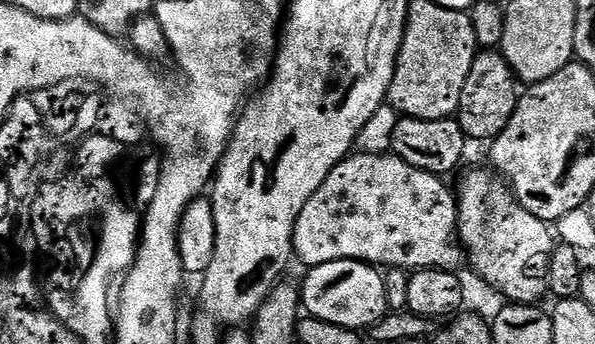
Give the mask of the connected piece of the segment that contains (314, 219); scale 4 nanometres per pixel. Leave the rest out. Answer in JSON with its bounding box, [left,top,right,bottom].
[293,150,465,272]

